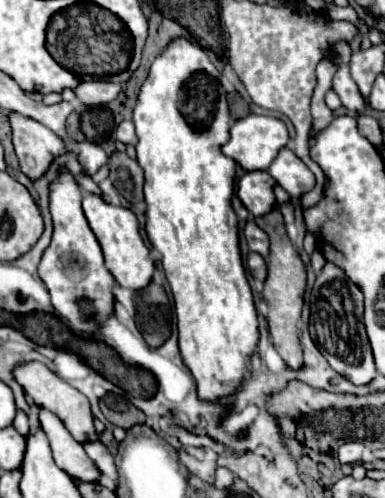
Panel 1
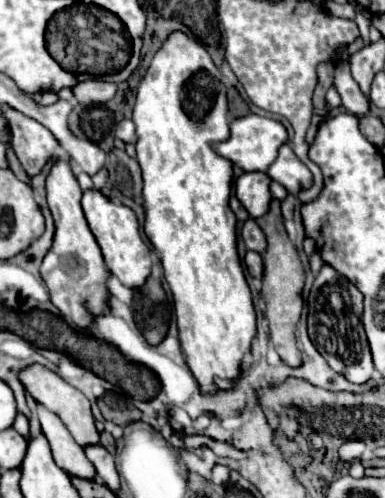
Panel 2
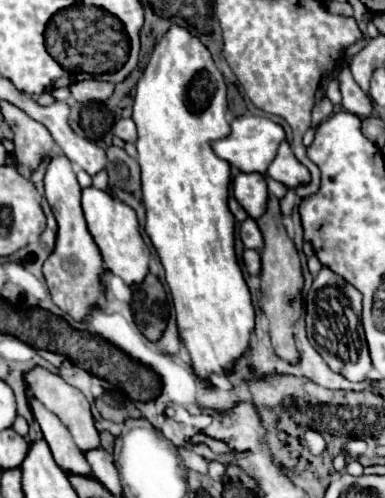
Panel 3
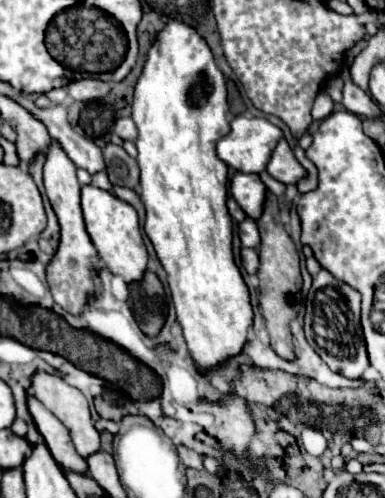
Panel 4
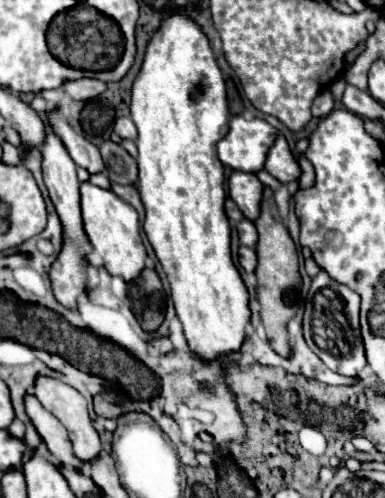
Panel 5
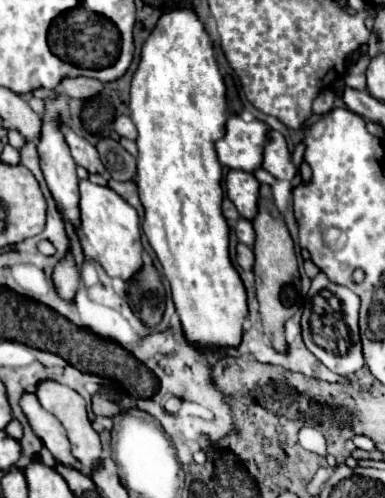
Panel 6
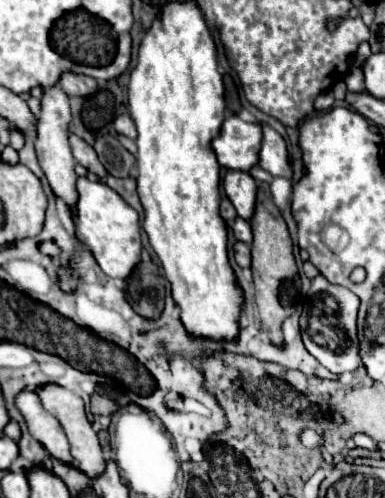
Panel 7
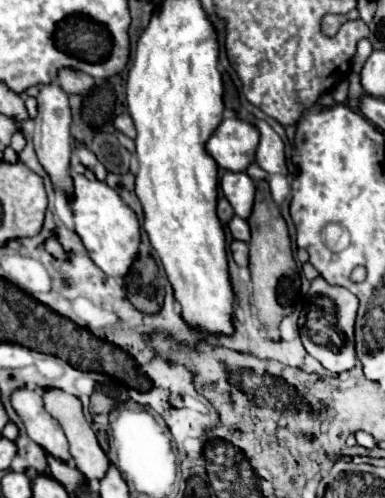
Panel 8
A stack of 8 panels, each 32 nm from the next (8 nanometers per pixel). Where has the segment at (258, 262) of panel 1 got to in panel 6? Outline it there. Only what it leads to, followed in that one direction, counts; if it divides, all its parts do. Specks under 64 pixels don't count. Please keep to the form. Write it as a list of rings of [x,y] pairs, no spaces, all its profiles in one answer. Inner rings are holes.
[[[238,244],[236,246],[236,262],[244,270],[252,270],[252,248],[246,246],[246,244]]]

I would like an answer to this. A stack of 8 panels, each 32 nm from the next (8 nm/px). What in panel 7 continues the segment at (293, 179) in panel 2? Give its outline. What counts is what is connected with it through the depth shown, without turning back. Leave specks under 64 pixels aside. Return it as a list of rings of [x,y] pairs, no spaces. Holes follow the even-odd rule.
[[[262,124],[262,146],[258,154],[258,166],[270,172],[272,176],[292,178],[292,168],[288,162],[288,152],[282,136],[272,130],[268,124]]]

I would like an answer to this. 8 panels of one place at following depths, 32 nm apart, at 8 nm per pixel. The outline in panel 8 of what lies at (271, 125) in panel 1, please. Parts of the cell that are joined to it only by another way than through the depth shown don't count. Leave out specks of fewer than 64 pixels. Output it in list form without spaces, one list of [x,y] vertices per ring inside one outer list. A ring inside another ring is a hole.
[[[228,118],[216,128],[216,132],[206,142],[206,152],[216,160],[216,164],[230,172],[244,172],[250,162],[254,162],[254,150],[258,144],[258,132],[252,124]]]

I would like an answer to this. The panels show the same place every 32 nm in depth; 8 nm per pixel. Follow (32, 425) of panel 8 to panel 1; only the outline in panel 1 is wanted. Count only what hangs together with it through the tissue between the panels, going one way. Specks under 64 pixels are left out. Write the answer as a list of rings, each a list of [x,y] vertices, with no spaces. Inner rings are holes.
[[[40,408],[38,416],[42,430],[50,440],[56,464],[76,480],[96,482],[100,472],[96,472],[96,466],[92,464],[92,460],[88,460],[84,448],[76,444],[76,440],[72,440],[72,434],[64,428],[62,420],[56,414],[48,412],[46,408]]]

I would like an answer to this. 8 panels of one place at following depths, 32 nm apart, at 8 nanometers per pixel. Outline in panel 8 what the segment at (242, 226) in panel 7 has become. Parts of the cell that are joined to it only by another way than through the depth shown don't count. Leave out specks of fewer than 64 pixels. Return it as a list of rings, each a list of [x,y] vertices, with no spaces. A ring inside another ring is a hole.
[[[232,216],[232,220],[228,222],[228,230],[230,230],[232,238],[248,242],[250,232],[248,232],[248,222],[246,222],[246,220],[242,220],[242,218],[238,218],[238,216]]]

